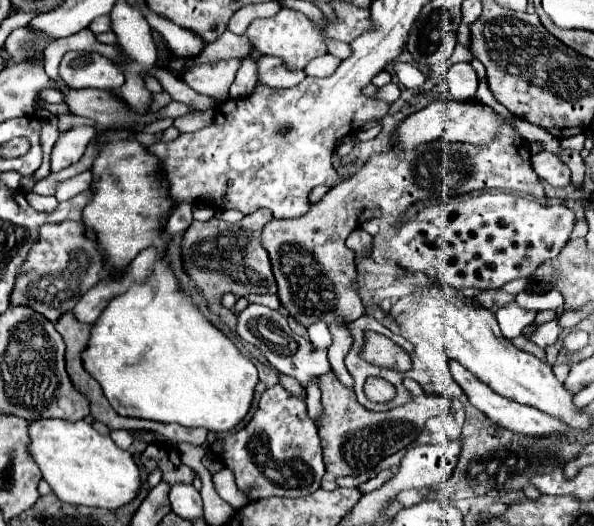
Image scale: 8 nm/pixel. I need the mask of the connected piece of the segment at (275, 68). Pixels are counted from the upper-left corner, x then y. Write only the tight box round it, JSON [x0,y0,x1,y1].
[255,57,305,89]

